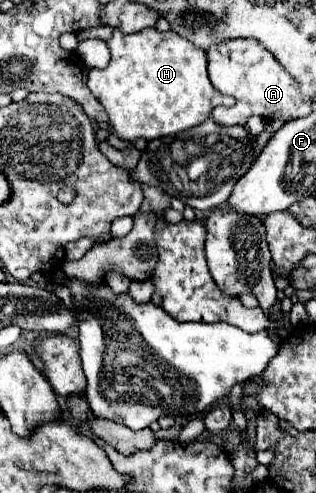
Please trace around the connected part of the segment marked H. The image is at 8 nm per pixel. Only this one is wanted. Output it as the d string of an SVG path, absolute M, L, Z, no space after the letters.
M114 29L112 37L106 41L110 49L110 63L104 69L90 69L88 73L88 87L92 95L104 105L110 131L122 141L136 141L138 137L144 139L158 139L164 135L178 135L182 131L188 131L200 123L204 123L210 115L210 111L218 105L232 107L234 99L228 95L222 95L216 91L208 79L208 63L206 53L198 47L194 47L190 41L182 39L180 35L172 35L172 31L160 33L156 29L142 29L138 33L126 35L118 29Z

